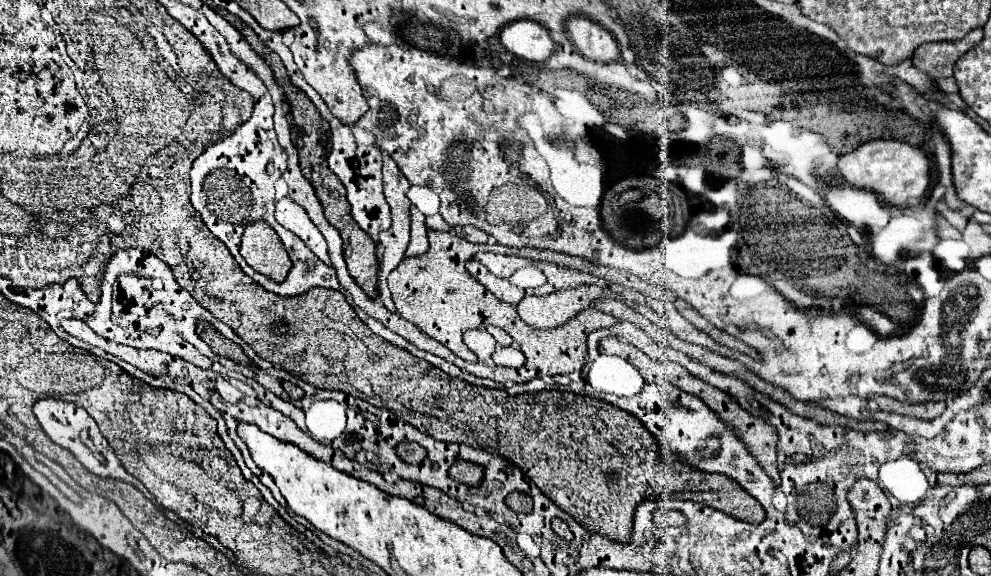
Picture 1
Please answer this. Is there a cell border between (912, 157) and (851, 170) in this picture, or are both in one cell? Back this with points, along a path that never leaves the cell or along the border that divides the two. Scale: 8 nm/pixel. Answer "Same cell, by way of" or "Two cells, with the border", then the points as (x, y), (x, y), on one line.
Same cell, by way of (881, 164)

